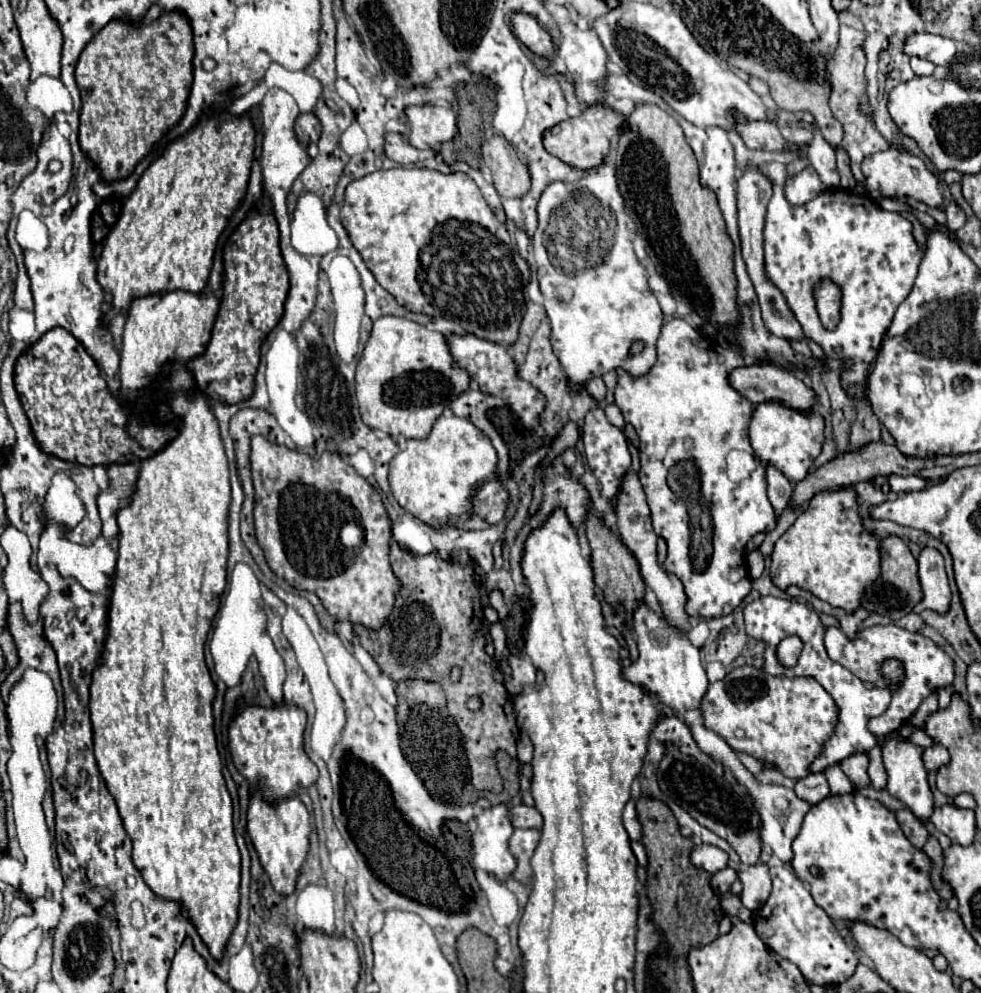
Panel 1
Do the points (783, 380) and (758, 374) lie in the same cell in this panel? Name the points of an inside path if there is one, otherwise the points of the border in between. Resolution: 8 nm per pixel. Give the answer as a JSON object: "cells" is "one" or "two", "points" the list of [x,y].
{"cells":"one","points":[[771,374]]}

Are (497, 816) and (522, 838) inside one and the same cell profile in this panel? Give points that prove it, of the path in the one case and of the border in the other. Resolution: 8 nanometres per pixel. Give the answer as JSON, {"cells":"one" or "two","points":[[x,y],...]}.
{"cells":"two","points":[[512,878],[513,873],[517,868],[517,860],[509,851],[508,842],[511,838],[511,835],[514,833],[514,828]]}

